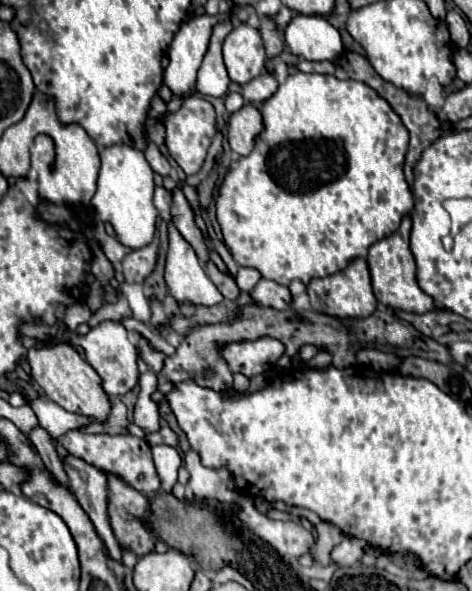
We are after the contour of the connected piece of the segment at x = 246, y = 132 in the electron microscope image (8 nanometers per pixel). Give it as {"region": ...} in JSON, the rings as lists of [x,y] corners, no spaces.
{"region":[[[244,103],[244,107],[228,117],[228,143],[230,149],[238,155],[248,155],[254,149],[254,139],[262,131],[262,115],[252,103]]]}

